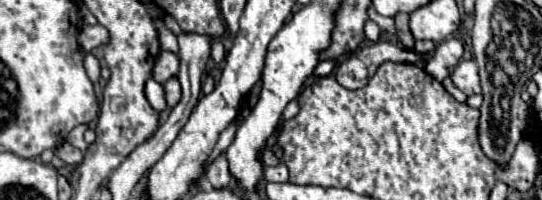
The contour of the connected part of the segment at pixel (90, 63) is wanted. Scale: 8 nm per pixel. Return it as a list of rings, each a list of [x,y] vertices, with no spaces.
[[[87,53],[87,55],[85,55],[85,71],[87,71],[87,75],[89,75],[89,79],[91,79],[93,83],[97,83],[97,81],[100,80],[101,66],[93,53]]]

